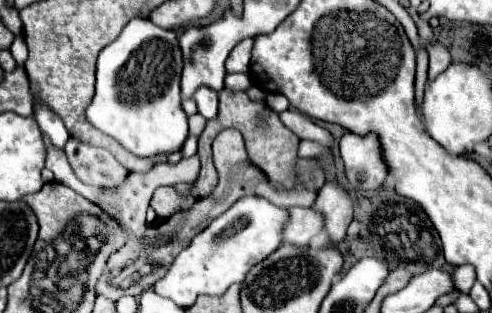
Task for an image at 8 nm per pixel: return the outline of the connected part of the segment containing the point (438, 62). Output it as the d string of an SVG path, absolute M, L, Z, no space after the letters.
M438 42L428 44L428 52L430 52L430 70L428 70L428 76L430 76L430 80L432 80L432 78L436 78L438 74L442 74L442 72L452 64L452 56L450 56L450 52L448 52L442 44L438 44Z

